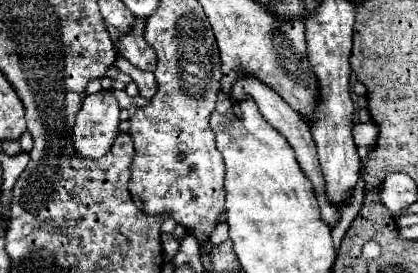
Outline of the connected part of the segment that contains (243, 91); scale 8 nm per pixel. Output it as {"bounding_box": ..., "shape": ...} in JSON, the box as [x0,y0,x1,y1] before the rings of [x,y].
{"bounding_box":[216,76,342,228],"shape":[[[238,76],[236,80],[234,80],[234,86],[232,86],[232,94],[228,96],[228,94],[224,94],[222,90],[218,92],[218,102],[216,102],[216,110],[218,112],[226,112],[226,110],[230,110],[230,104],[232,104],[232,98],[234,100],[244,100],[244,98],[252,98],[256,104],[258,104],[258,108],[260,108],[260,112],[262,112],[262,116],[288,140],[288,144],[294,148],[294,152],[296,152],[296,160],[298,160],[298,164],[300,164],[300,168],[302,168],[302,172],[308,176],[308,180],[312,182],[312,186],[314,186],[314,192],[316,192],[316,198],[318,198],[318,204],[320,204],[320,214],[322,214],[322,220],[330,226],[330,228],[334,228],[338,222],[340,222],[340,212],[342,212],[342,204],[334,204],[334,202],[330,202],[328,200],[328,194],[326,194],[326,184],[324,184],[324,178],[322,178],[322,170],[320,170],[320,162],[318,162],[318,152],[316,152],[316,146],[314,146],[314,140],[312,140],[312,134],[310,134],[310,126],[308,126],[308,122],[302,118],[302,114],[298,114],[296,110],[292,110],[292,106],[286,102],[286,100],[282,100],[270,86],[266,86],[264,82],[260,82],[258,78],[254,78],[254,76]]]}

